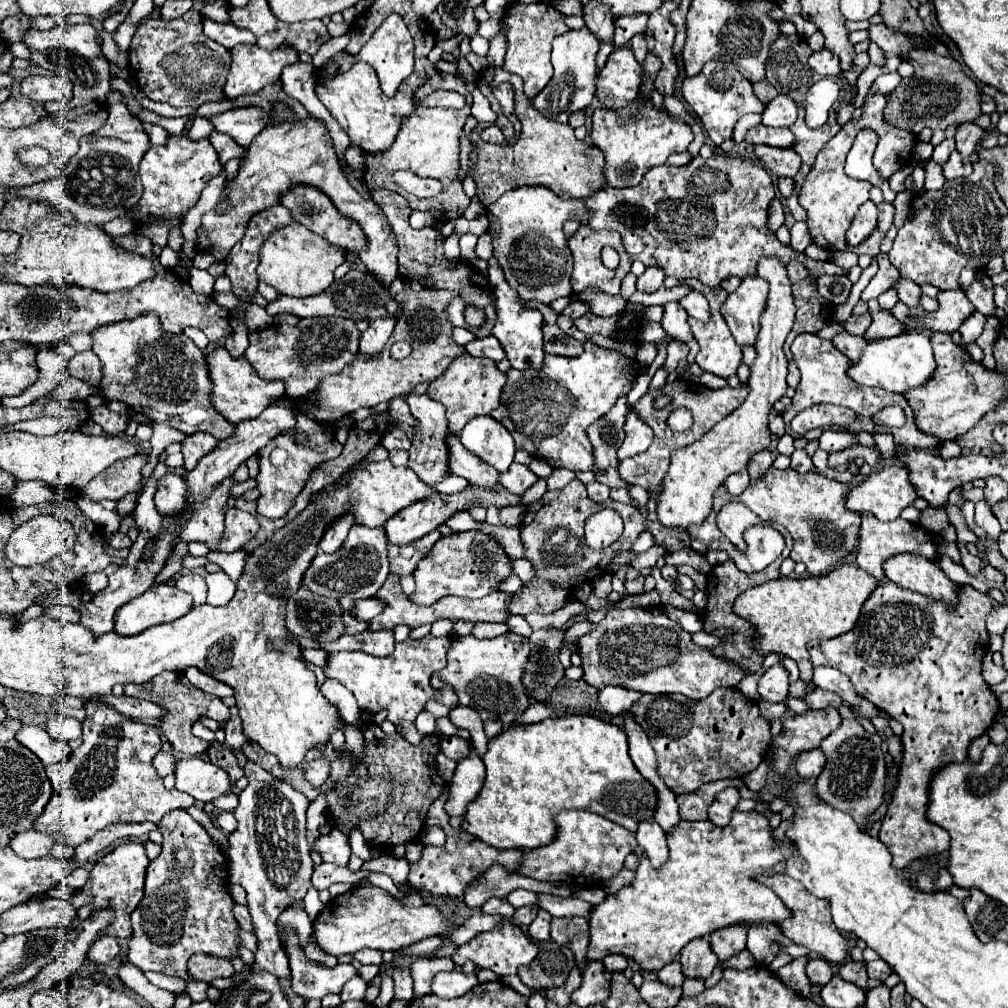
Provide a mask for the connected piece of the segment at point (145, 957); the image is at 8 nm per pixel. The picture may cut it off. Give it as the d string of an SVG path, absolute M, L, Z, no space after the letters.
M169 811L157 827L163 835L163 851L149 863L145 895L131 913L133 935L129 939L129 961L141 971L181 977L186 982L186 994L193 1002L200 1002L207 999L209 984L188 976L187 959L197 953L223 959L237 955L239 927L231 915L235 903L225 891L229 871L221 849L187 811Z

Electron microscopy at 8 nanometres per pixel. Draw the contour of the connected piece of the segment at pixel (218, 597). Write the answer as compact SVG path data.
M223 571L207 573L203 579L205 579L207 587L209 587L207 603L211 603L211 605L227 605L231 601L231 597L235 595L235 583Z

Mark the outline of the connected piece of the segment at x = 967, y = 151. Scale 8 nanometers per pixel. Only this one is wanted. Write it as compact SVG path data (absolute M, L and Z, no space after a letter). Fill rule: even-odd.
M961 123L957 127L957 135L955 135L957 151L961 151L963 157L969 157L977 149L979 141L983 139L983 135L985 135L983 129L977 127L975 123Z

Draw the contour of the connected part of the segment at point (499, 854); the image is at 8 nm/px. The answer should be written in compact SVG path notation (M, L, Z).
M447 837L443 847L423 847L421 857L415 863L409 863L409 883L411 887L431 893L431 895L447 895L447 897L457 897L463 895L467 885L473 883L489 865L499 863L507 871L515 871L517 863L521 861L521 851L497 851L495 847L489 847L487 843L481 843L479 839L475 841L461 841L459 837Z

